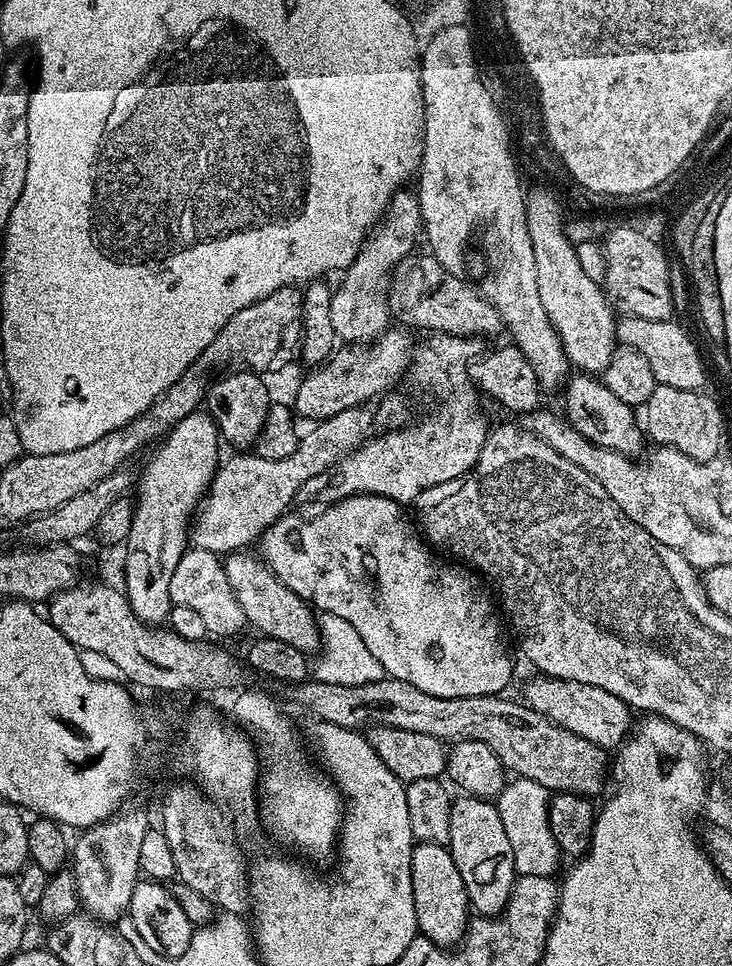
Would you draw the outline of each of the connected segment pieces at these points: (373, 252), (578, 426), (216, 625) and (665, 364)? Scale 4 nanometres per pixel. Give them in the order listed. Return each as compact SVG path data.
M415 191L395 192L388 203L388 210L373 227L354 262L343 273L344 281L335 285L330 302L330 322L334 322L337 337L345 345L371 344L390 327L388 294L390 277L403 260L413 255L416 239L422 236L420 203Z
M573 375L567 381L563 392L565 412L563 415L567 423L571 424L574 430L578 430L578 434L585 436L591 444L597 444L606 450L614 450L633 458L639 457L645 451L646 436L637 417L636 420L632 417L633 405L622 402L622 398L610 394L608 387L595 375Z
M189 547L182 554L181 561L171 575L169 592L173 604L187 606L189 610L195 610L202 617L209 637L236 636L246 628L242 606L238 603L236 592L230 590L223 559L217 553Z
M624 316L617 323L616 338L623 347L633 348L642 354L642 358L646 358L646 362L650 362L650 370L654 370L657 384L678 386L678 390L703 389L706 386L706 370L700 352L696 349L697 341L689 329L688 333L682 325L676 323L675 319L646 320Z

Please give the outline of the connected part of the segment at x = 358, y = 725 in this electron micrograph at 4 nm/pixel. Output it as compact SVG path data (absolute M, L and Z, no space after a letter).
M309 678L302 681L301 684L287 685L286 692L298 707L313 712L316 720L325 720L343 728L364 730L369 726L390 726L394 730L414 730L414 734L430 734L442 742L457 740L486 742L486 746L490 746L490 750L494 750L494 754L502 762L504 769L513 777L538 782L552 794L573 792L579 796L596 798L600 791L602 791L601 793L605 791L604 776L606 780L610 772L610 756L605 749L550 722L523 702L515 704L512 700L503 700L505 697L500 694L471 696L470 698L438 698L434 694L426 694L426 690L418 690L418 686L410 686L410 682L391 678L355 687L324 684L315 678Z

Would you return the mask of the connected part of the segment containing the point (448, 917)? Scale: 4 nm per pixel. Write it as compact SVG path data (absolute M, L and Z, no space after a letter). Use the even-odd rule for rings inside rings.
M417 843L410 858L410 878L414 886L414 914L419 935L440 948L455 949L468 933L470 905L466 882L454 866L451 852L443 844Z

